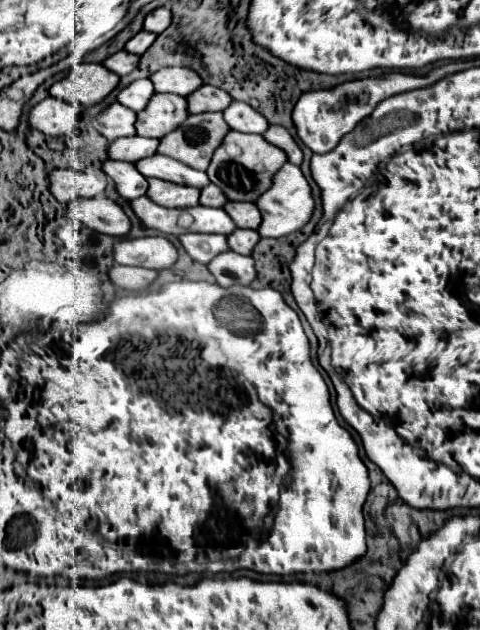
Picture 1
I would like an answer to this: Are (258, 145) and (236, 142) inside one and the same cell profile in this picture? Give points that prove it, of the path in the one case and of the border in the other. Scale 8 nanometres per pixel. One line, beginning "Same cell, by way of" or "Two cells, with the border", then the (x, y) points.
Same cell, by way of (247, 148)

